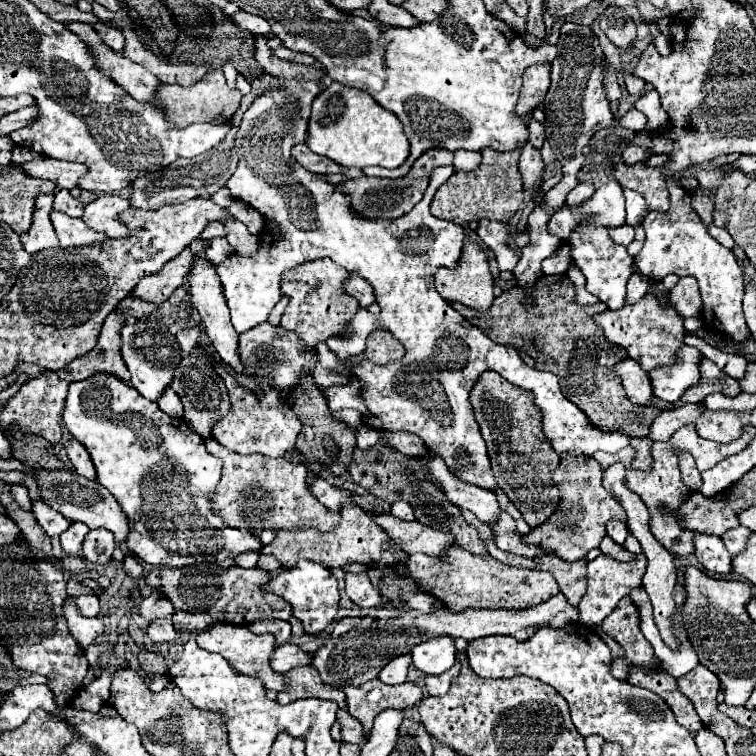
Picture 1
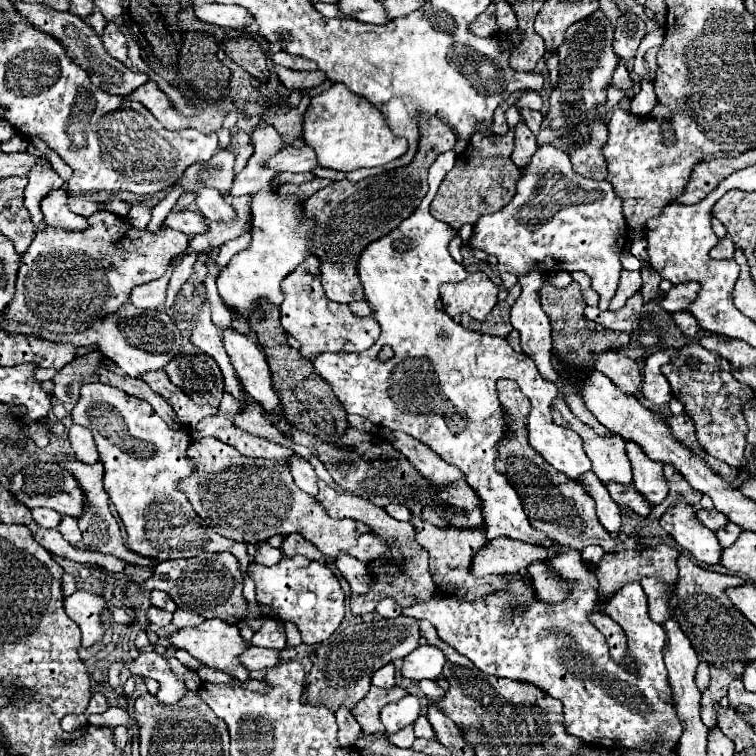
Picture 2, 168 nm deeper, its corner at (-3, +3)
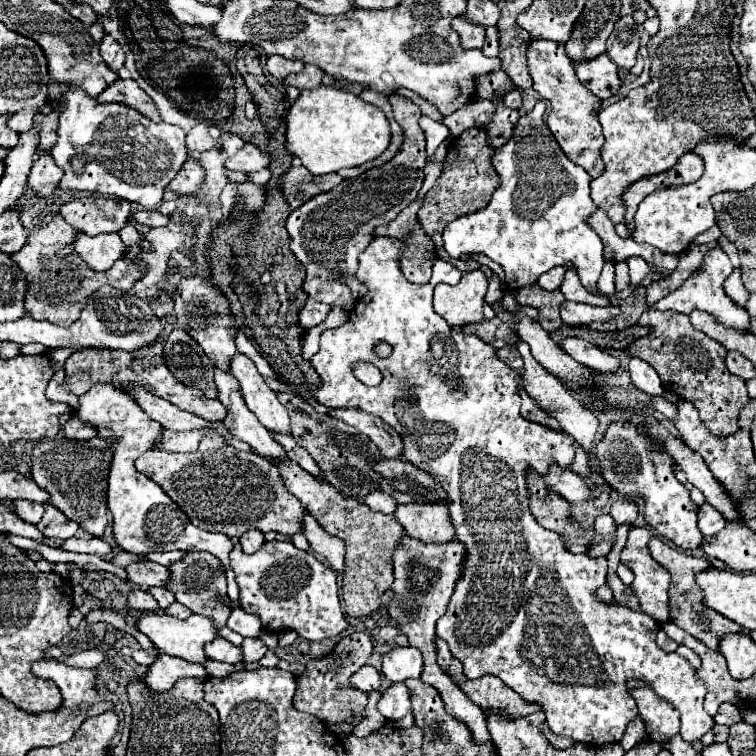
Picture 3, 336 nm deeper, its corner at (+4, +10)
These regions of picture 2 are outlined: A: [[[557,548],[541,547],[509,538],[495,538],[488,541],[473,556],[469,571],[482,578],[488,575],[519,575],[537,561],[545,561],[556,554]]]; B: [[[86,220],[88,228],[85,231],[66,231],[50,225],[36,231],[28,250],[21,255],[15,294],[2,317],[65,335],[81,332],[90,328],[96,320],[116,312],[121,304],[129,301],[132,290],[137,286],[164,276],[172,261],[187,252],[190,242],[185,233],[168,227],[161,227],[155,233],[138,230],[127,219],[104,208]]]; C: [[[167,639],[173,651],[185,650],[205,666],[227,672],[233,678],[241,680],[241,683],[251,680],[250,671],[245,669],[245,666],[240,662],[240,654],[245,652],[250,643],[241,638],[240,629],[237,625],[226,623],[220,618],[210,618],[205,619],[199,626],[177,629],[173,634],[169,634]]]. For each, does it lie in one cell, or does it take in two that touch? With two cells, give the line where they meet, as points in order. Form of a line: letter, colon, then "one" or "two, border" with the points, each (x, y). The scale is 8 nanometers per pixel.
A: one
B: one
C: one

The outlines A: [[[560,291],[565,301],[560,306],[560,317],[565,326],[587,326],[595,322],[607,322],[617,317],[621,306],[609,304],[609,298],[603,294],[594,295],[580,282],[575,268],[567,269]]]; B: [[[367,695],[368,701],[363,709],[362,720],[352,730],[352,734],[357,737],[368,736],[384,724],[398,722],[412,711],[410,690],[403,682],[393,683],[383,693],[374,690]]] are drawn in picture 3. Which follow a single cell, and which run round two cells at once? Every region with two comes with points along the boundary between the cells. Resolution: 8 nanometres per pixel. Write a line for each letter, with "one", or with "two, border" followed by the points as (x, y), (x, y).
A: two, border (565, 300), (594, 305), (608, 304)
B: two, border (382, 693), (376, 703), (376, 707), (388, 722)

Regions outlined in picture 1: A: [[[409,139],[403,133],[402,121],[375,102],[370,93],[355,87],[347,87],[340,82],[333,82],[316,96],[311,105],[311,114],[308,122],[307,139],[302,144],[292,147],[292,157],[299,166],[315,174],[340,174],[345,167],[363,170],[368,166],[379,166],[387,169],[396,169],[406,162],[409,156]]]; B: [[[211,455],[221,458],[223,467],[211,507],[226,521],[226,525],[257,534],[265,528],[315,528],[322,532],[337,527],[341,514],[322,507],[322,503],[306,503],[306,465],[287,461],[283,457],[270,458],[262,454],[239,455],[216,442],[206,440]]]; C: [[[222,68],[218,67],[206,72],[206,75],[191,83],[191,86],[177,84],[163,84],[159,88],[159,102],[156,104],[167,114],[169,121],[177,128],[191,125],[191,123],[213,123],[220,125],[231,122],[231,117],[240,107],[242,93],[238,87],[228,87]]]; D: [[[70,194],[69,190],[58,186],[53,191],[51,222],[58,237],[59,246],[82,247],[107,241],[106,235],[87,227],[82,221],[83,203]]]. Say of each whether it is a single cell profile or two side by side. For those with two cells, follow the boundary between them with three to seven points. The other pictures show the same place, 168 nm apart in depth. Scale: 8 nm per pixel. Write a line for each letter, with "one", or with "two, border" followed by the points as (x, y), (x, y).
A: two, border (305, 141), (305, 144), (315, 153), (331, 158), (344, 167)
B: one
C: one
D: two, border (53, 210), (55, 209), (70, 216), (80, 218)

